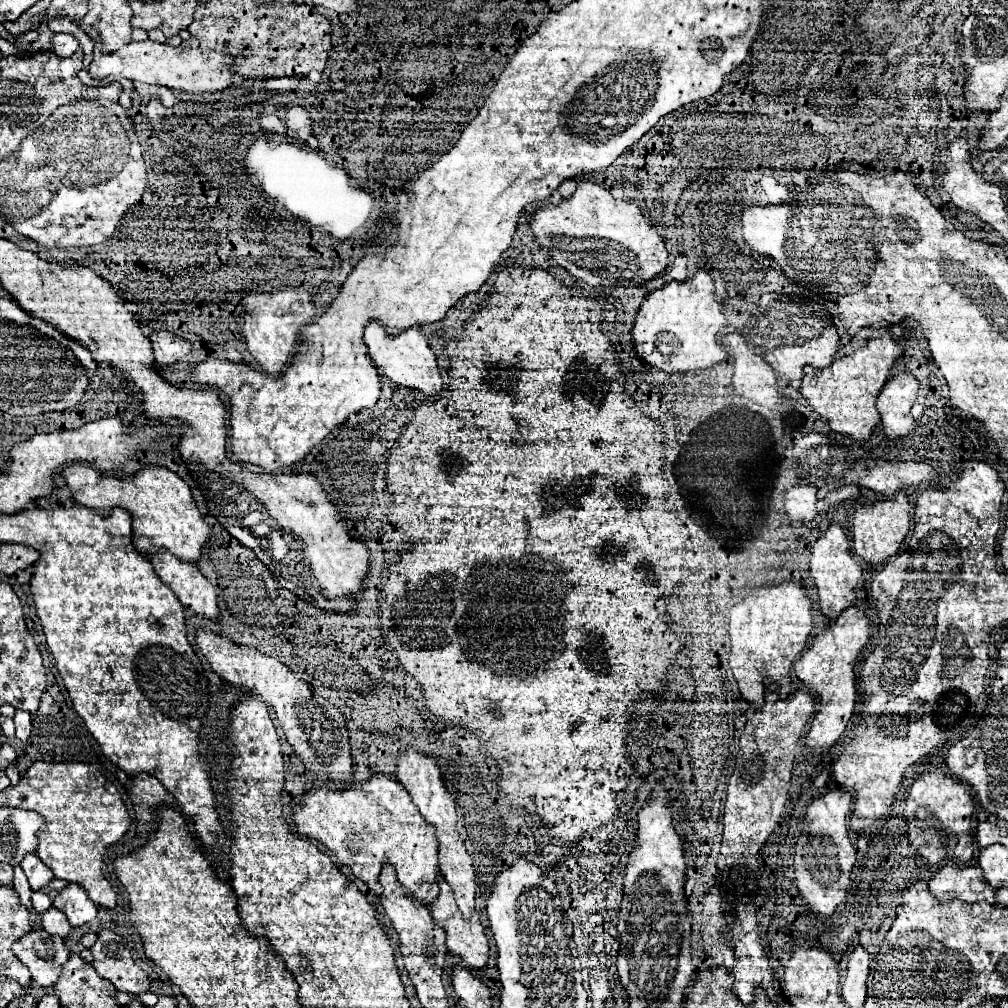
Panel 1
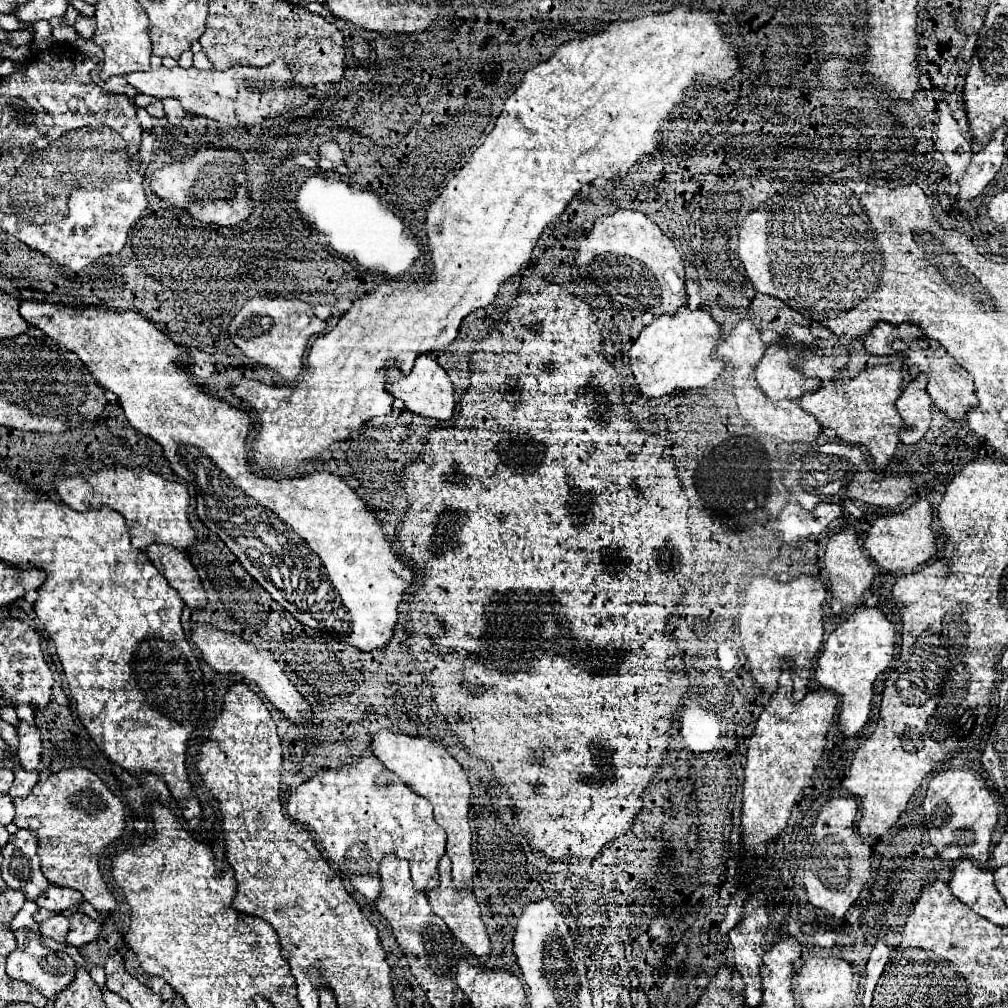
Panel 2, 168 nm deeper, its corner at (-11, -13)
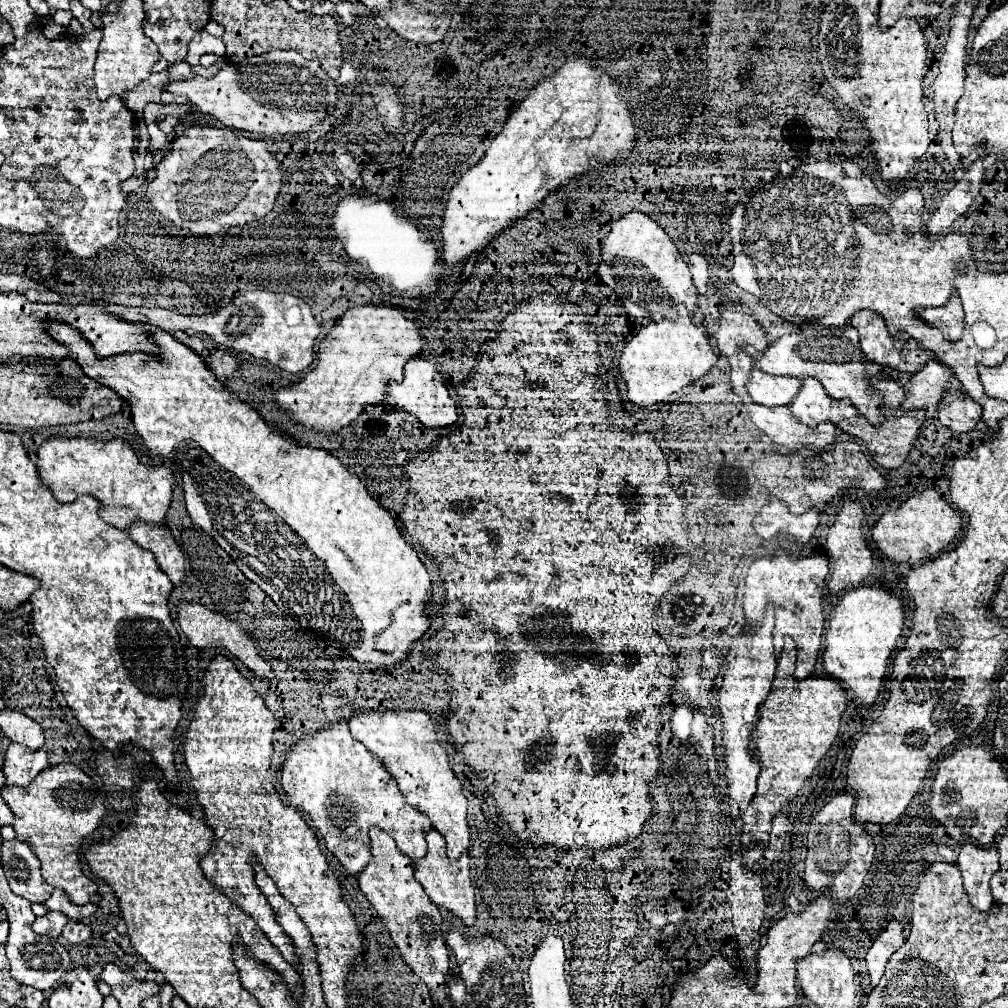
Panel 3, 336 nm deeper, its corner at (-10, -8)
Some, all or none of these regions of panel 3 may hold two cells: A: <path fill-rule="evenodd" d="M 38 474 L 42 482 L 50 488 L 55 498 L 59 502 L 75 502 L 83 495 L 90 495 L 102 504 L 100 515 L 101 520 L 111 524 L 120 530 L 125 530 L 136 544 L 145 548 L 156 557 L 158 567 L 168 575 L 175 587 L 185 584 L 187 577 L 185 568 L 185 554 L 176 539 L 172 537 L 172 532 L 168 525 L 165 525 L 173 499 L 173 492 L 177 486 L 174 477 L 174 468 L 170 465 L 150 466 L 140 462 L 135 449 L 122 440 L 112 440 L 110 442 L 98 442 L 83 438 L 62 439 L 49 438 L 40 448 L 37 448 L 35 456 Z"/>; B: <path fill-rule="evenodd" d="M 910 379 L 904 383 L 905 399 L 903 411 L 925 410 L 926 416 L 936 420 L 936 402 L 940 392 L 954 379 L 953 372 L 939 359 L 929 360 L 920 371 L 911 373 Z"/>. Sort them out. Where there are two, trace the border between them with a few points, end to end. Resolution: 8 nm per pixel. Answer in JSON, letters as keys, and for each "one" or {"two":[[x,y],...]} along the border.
{"A":{"two":[[164,524],[139,520],[126,530]]},"B":"one"}

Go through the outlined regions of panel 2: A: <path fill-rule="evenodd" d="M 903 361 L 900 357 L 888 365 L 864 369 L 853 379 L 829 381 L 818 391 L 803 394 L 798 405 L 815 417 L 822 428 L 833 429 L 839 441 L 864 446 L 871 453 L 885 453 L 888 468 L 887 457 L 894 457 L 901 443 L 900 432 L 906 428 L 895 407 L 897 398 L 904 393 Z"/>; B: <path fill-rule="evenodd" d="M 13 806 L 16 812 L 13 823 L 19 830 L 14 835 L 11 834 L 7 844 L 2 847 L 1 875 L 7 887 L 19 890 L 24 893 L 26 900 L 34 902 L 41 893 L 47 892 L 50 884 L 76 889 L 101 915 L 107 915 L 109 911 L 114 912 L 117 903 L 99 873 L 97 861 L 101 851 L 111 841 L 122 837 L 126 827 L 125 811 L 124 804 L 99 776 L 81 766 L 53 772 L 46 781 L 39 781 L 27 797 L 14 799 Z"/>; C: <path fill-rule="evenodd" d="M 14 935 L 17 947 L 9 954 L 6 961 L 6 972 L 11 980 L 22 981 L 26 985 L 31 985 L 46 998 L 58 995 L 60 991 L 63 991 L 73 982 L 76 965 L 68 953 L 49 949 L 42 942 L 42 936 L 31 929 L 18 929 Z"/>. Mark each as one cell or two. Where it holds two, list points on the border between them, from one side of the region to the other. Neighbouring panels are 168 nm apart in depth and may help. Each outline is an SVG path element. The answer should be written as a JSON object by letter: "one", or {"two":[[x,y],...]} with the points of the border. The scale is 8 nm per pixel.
{"A":"one","B":{"two":[[19,828],[26,828],[34,835],[37,841],[36,855],[39,867],[50,883]]},"C":"one"}

